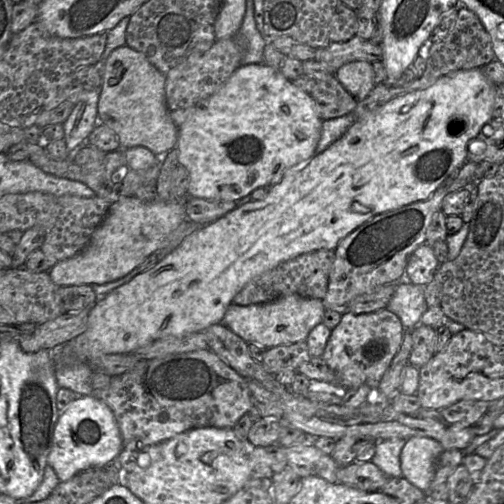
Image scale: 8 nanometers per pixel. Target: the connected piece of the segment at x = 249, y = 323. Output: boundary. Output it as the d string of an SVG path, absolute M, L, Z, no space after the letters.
M290 294L261 304L248 306L230 304L225 312L222 324L247 343L255 343L268 349L305 341L310 330L323 321L325 312L326 308L322 300Z

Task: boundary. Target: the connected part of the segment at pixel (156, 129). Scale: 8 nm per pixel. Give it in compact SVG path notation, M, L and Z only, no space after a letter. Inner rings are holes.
M127 45L114 49L104 63L97 111L99 124L115 132L121 149L142 146L160 158L176 147L177 126L166 105L165 75Z

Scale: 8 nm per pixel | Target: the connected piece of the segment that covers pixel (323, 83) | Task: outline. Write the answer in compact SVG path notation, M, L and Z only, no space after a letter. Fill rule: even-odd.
M335 74L323 80L316 80L310 96L316 103L318 114L323 121L353 113L358 102L341 85Z

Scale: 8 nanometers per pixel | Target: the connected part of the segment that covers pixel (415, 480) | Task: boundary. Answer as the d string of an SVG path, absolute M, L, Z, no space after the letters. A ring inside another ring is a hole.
M410 437L400 454L402 477L427 492L435 474L436 460L443 450L440 442L432 438Z

